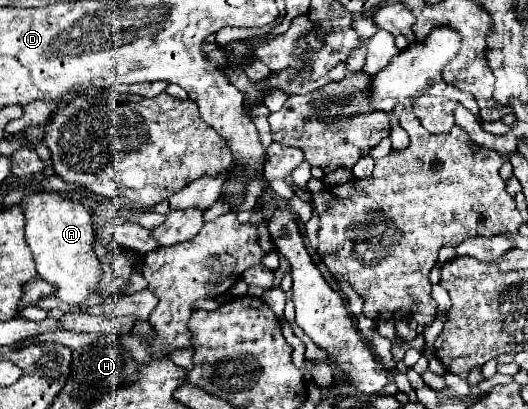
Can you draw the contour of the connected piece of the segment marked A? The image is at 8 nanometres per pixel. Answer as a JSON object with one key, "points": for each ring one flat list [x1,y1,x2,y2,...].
{"points":[[54,191,28,193,18,205,26,217,26,243,34,253,38,275,54,285,58,299,80,305,102,279,102,269,92,249,94,229,90,213,80,201]]}

